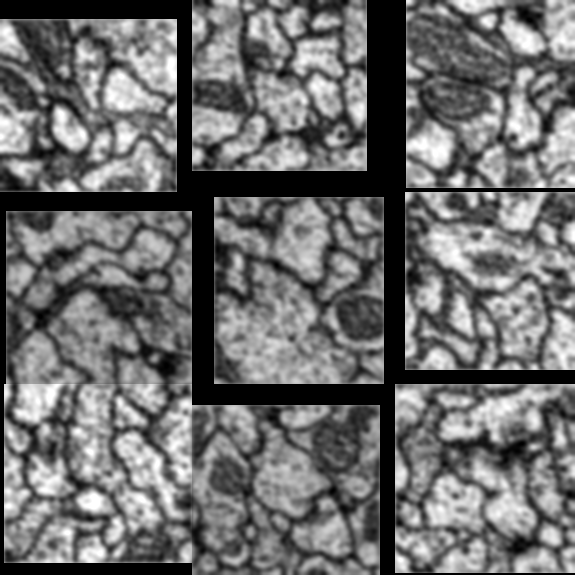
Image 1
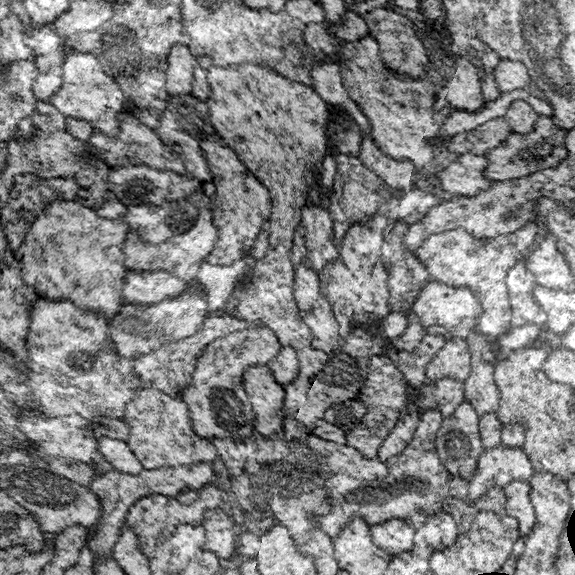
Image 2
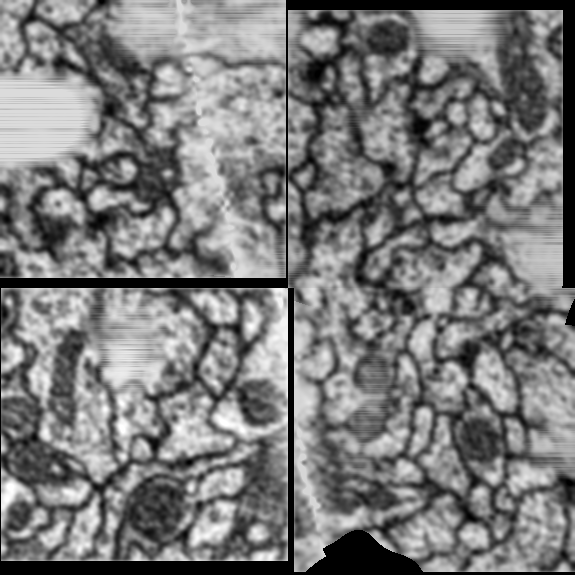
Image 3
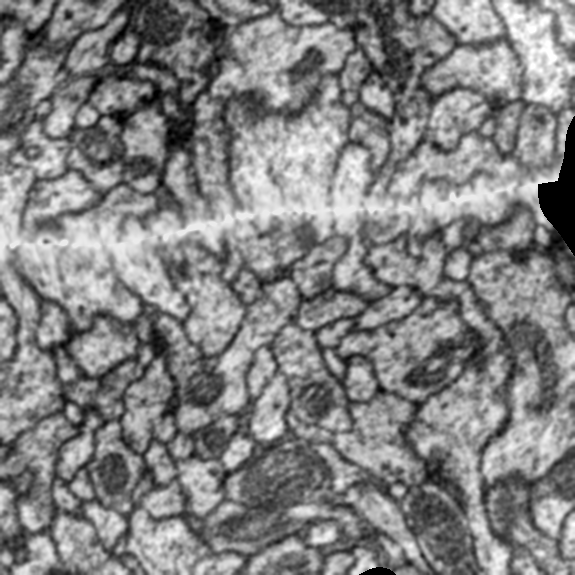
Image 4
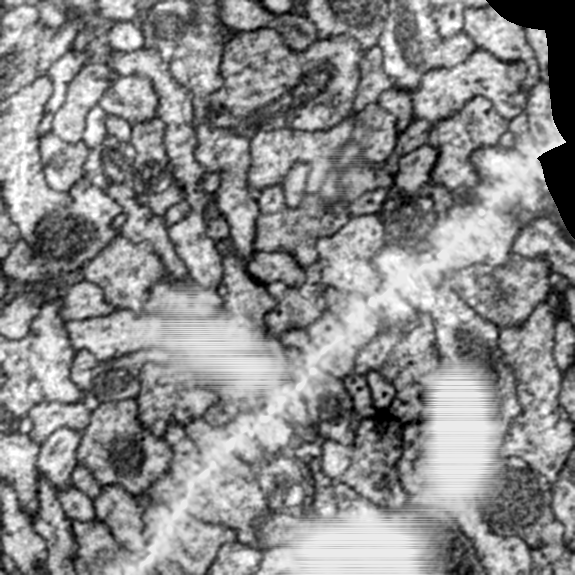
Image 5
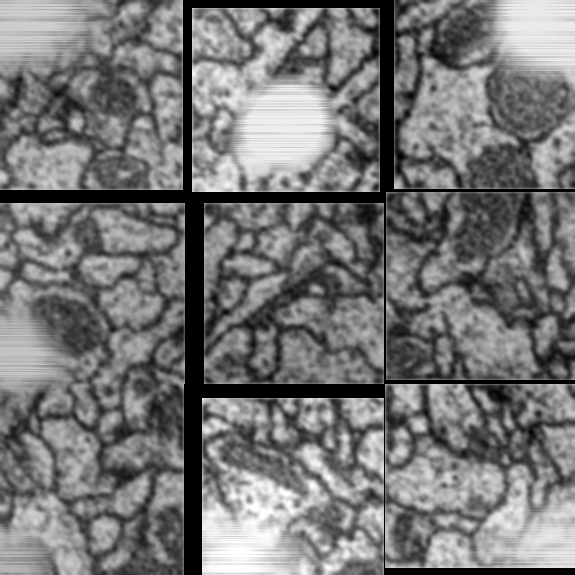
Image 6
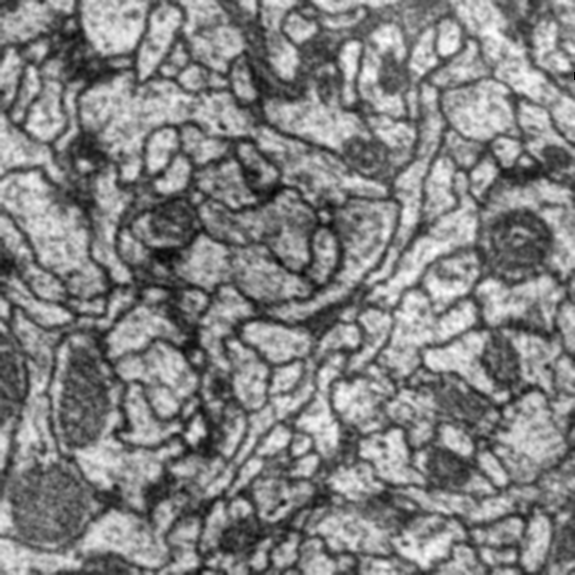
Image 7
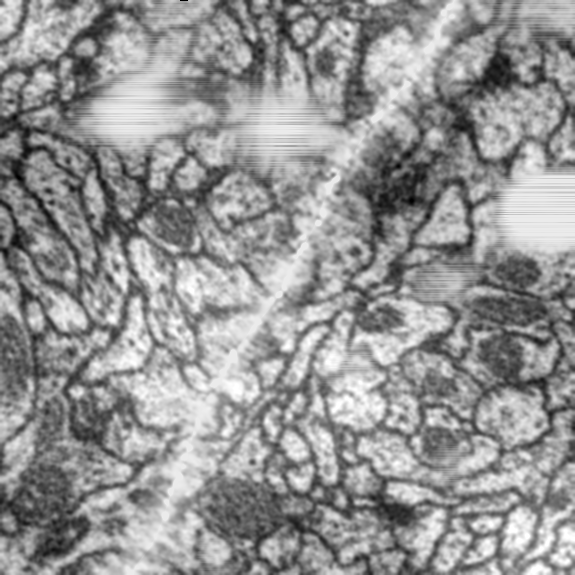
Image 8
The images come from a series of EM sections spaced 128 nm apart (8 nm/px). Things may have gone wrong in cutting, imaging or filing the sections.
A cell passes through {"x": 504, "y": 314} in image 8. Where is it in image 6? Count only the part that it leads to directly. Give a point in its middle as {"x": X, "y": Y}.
{"x": 35, "y": 273}

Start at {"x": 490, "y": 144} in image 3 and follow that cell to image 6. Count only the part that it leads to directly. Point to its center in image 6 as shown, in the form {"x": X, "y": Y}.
{"x": 56, "y": 399}

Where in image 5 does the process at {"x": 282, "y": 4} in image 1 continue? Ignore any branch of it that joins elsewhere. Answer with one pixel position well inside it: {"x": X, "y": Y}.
{"x": 57, "y": 457}

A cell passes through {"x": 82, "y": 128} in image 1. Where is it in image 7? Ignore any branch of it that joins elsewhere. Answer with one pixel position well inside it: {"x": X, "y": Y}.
{"x": 450, "y": 41}

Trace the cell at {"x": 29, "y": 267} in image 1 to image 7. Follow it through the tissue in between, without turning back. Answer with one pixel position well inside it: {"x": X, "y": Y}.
{"x": 163, "y": 145}

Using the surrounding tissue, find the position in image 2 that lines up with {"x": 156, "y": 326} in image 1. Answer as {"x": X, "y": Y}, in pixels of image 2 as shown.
{"x": 328, "y": 127}

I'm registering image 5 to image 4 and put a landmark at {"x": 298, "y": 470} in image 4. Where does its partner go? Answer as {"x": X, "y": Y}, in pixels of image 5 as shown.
{"x": 303, "y": 478}

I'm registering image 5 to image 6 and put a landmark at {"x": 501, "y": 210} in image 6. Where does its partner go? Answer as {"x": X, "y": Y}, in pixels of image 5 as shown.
{"x": 498, "y": 377}

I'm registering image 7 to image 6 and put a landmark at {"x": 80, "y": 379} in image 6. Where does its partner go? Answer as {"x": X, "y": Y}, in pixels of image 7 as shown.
{"x": 494, "y": 181}

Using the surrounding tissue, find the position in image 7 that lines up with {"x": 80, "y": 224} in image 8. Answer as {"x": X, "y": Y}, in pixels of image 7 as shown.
{"x": 72, "y": 255}

